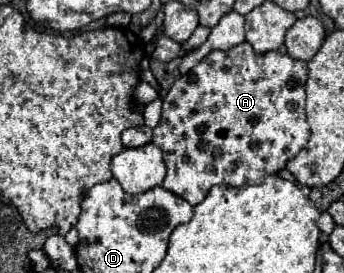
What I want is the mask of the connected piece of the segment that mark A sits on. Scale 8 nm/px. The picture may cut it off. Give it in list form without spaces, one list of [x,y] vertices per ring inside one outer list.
[[[240,43],[230,51],[212,51],[194,69],[182,75],[166,93],[162,119],[154,127],[154,139],[162,153],[168,173],[162,187],[184,197],[190,205],[198,205],[212,185],[244,187],[258,185],[264,177],[278,173],[286,161],[296,157],[310,139],[310,127],[304,111],[304,85],[308,67],[304,61],[292,59],[278,51],[254,53],[250,43]]]

